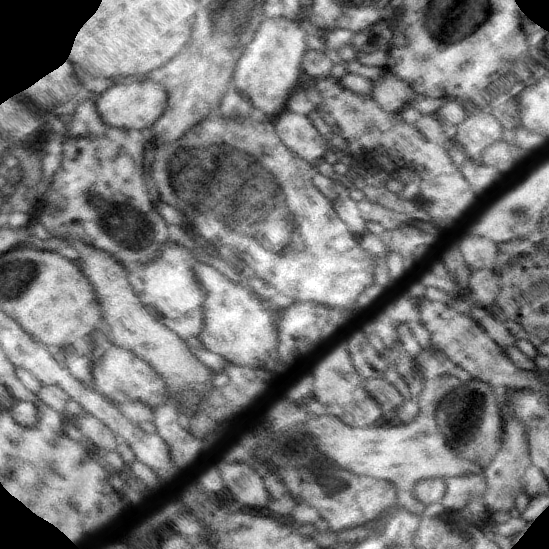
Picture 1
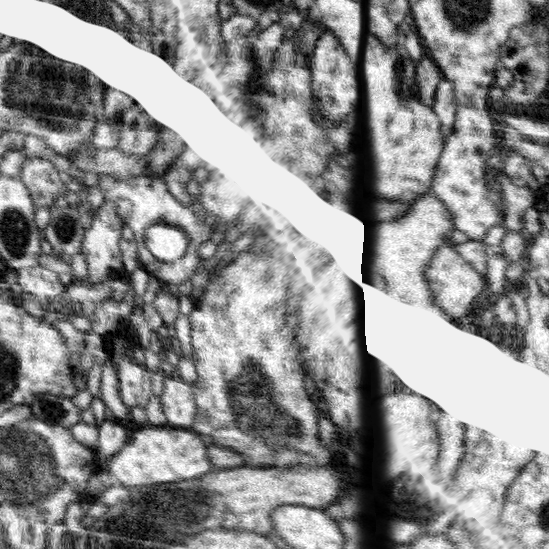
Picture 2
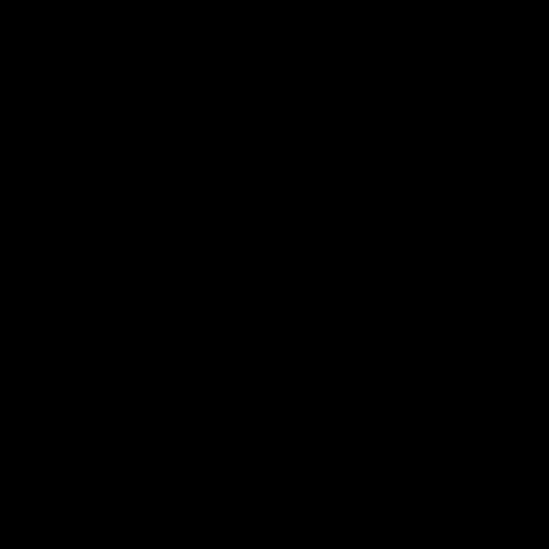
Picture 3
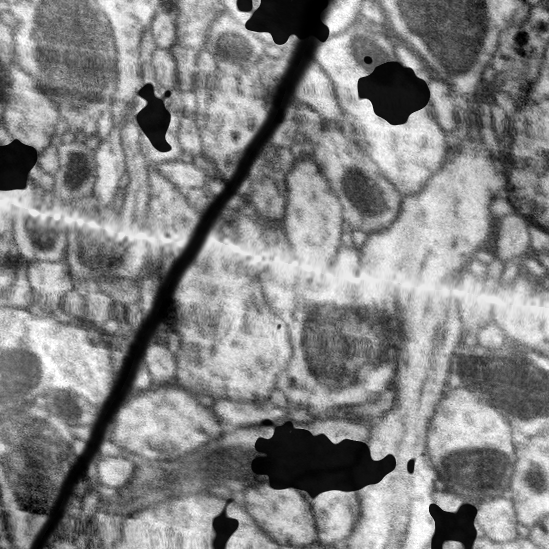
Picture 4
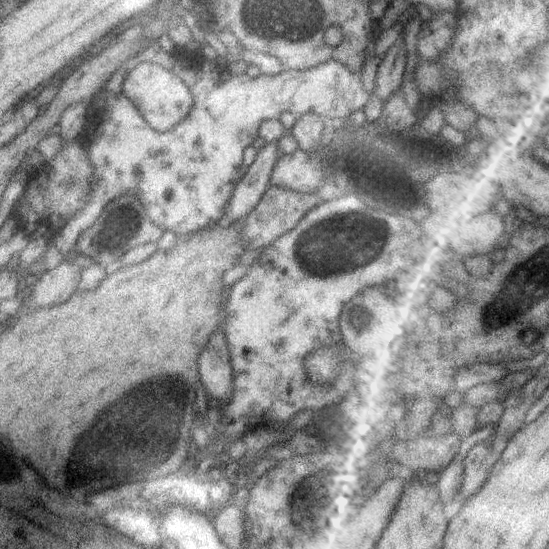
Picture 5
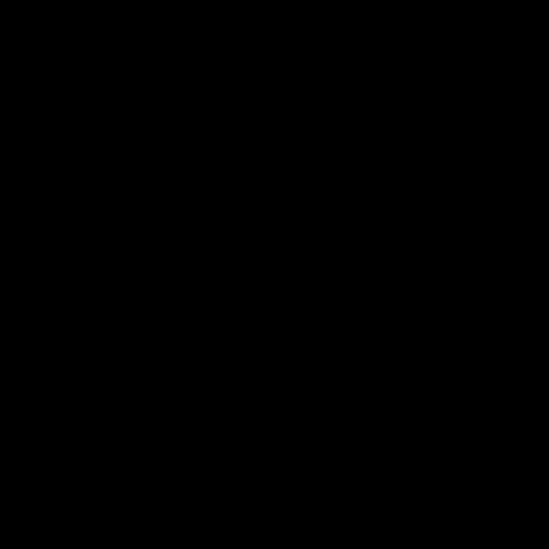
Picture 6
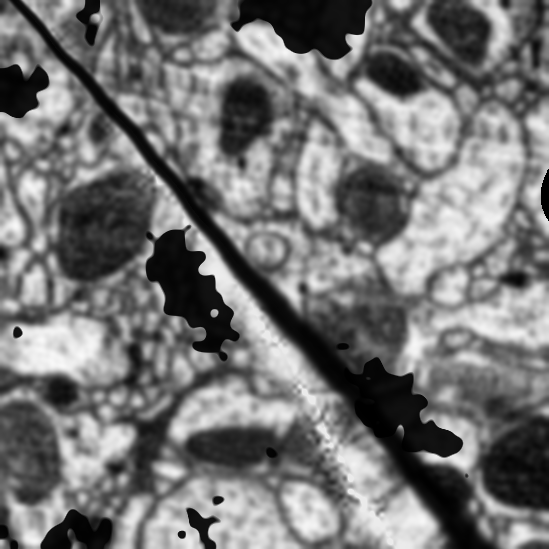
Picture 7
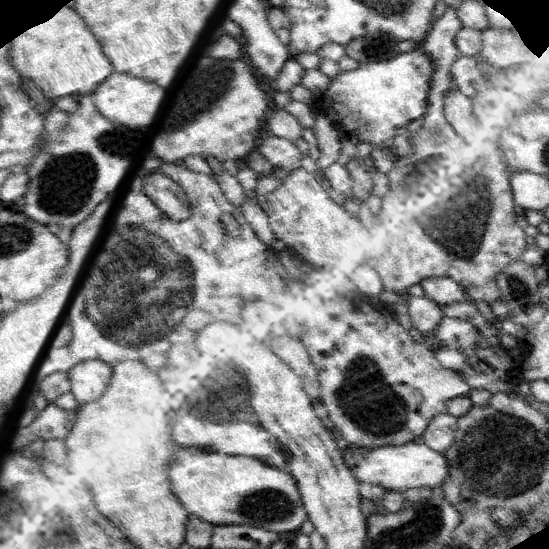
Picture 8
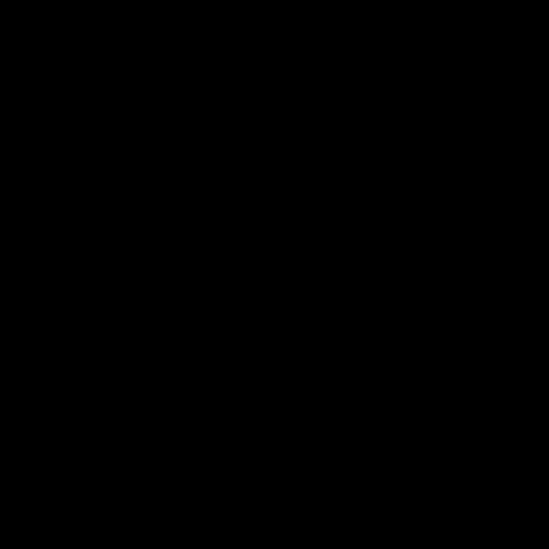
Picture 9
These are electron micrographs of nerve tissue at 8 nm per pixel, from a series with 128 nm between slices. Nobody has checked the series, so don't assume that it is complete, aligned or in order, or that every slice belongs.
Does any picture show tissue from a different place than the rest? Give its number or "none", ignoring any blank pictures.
5

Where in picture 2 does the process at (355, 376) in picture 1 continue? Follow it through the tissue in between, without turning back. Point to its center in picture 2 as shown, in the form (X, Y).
(335, 88)

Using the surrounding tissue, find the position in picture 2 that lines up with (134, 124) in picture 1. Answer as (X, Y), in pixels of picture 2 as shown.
(312, 515)

